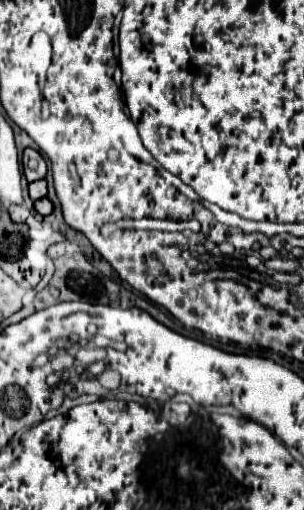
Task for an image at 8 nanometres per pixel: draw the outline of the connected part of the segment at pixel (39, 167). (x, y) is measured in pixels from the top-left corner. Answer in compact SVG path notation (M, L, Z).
M24 149L22 167L24 167L24 175L26 175L28 181L44 179L46 177L46 171L48 171L44 157L36 149Z

